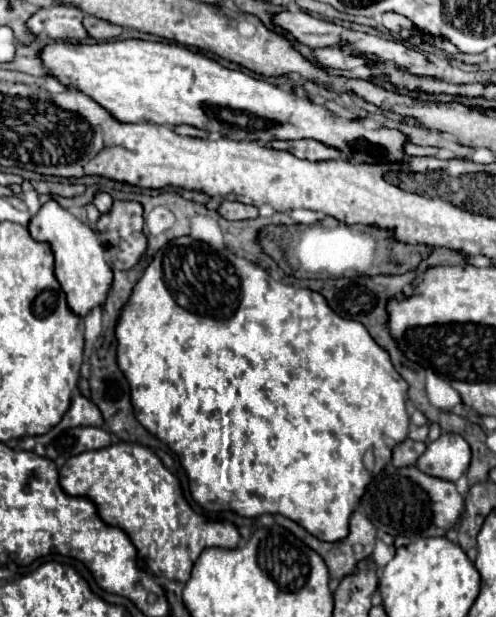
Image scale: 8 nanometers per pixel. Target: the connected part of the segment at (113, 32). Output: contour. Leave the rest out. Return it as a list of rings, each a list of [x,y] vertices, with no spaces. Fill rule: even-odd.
[[[87,16],[87,18],[83,20],[83,26],[85,26],[87,34],[93,36],[95,40],[111,40],[111,38],[121,36],[121,32],[123,32],[121,26],[109,24],[109,22],[99,20],[99,18],[93,18],[93,16]]]

